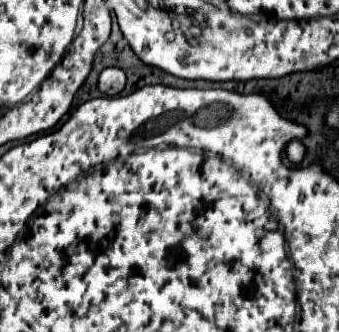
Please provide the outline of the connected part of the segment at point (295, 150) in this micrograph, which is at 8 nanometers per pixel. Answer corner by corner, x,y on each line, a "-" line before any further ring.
292,140
286,146
286,156
294,166
298,166
306,156
306,146
300,140

